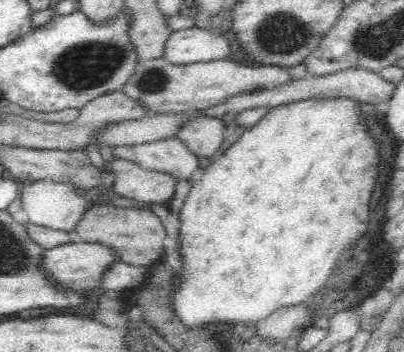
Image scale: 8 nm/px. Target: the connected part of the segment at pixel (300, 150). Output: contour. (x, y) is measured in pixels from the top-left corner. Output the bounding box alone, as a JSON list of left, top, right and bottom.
[171,97,380,327]

